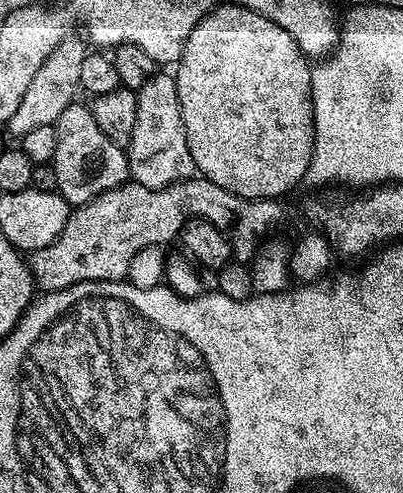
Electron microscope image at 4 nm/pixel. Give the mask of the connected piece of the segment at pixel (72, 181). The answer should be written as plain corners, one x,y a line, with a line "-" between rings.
75,103
69,105
54,125
56,131
56,155
53,159
56,171
57,193
71,207
81,207
92,199
104,195
104,191
112,191
116,187
127,184
130,177
130,162
126,149
116,147
104,131
100,131
100,123
96,123
96,115
92,115
89,104

